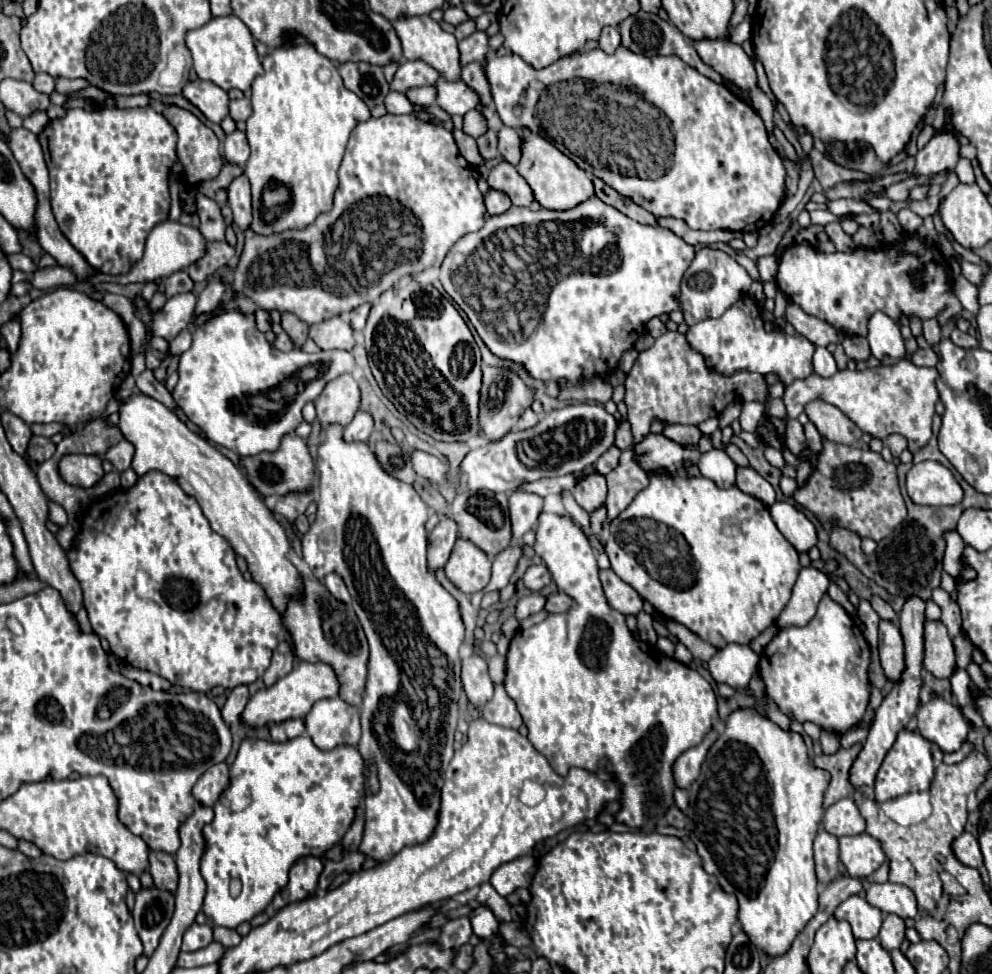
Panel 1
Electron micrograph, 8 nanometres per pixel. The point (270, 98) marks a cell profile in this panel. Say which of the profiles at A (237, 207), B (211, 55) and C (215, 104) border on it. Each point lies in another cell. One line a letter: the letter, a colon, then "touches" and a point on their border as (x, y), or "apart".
A: touches (250, 198)
B: touches (259, 74)
C: apart

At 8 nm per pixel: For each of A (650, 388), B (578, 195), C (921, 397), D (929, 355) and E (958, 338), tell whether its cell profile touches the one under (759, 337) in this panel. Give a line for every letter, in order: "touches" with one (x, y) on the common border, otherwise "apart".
A: touches (716, 371)
B: apart
C: touches (799, 378)
D: apart
E: apart

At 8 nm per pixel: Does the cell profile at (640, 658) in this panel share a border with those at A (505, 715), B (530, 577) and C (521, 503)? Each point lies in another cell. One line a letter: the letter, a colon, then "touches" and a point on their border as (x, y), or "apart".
A: touches (514, 702)
B: touches (548, 570)
C: touches (537, 519)

